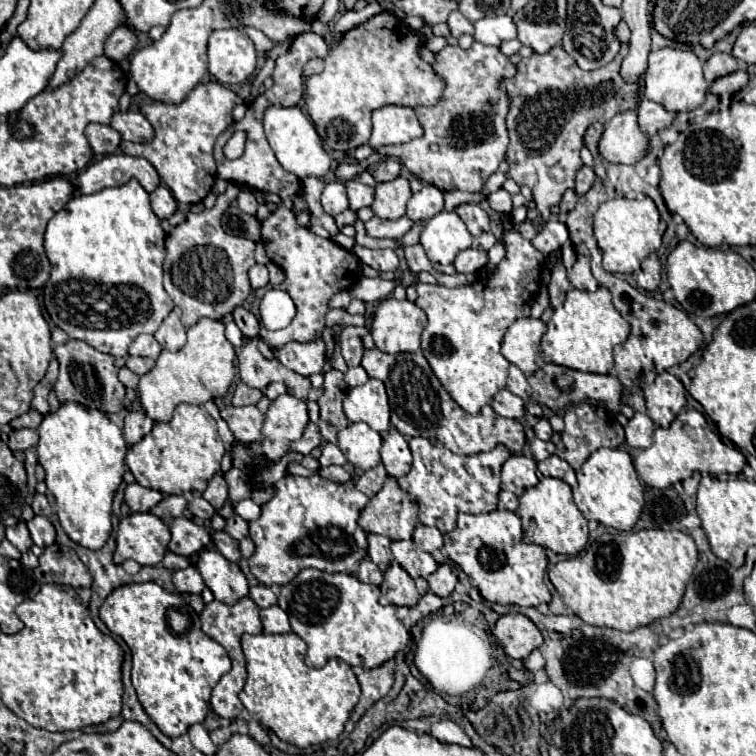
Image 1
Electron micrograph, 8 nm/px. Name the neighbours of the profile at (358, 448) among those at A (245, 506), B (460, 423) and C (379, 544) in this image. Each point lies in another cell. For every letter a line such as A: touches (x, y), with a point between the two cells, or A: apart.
A: apart
B: apart
C: apart

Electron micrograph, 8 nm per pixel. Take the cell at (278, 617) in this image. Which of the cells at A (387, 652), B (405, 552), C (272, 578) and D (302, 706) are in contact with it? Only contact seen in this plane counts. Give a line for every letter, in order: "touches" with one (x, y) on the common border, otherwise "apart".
A: touches (286, 615)
B: apart
C: apart
D: touches (276, 633)

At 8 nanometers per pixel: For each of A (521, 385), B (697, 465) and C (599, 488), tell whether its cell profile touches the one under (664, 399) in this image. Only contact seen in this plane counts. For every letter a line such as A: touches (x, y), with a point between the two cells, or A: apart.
A: apart
B: touches (672, 420)
C: apart

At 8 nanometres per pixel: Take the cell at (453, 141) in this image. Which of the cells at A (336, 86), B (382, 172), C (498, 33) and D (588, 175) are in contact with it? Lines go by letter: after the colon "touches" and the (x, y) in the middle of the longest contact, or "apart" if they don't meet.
A: touches (442, 90)
B: touches (397, 158)
C: touches (484, 44)
D: apart

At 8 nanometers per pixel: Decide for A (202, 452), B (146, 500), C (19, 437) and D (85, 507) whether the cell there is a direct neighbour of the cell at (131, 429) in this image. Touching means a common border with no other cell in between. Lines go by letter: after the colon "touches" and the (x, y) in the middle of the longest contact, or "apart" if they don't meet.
A: touches (143, 437)
B: apart
C: apart
D: touches (124, 437)

